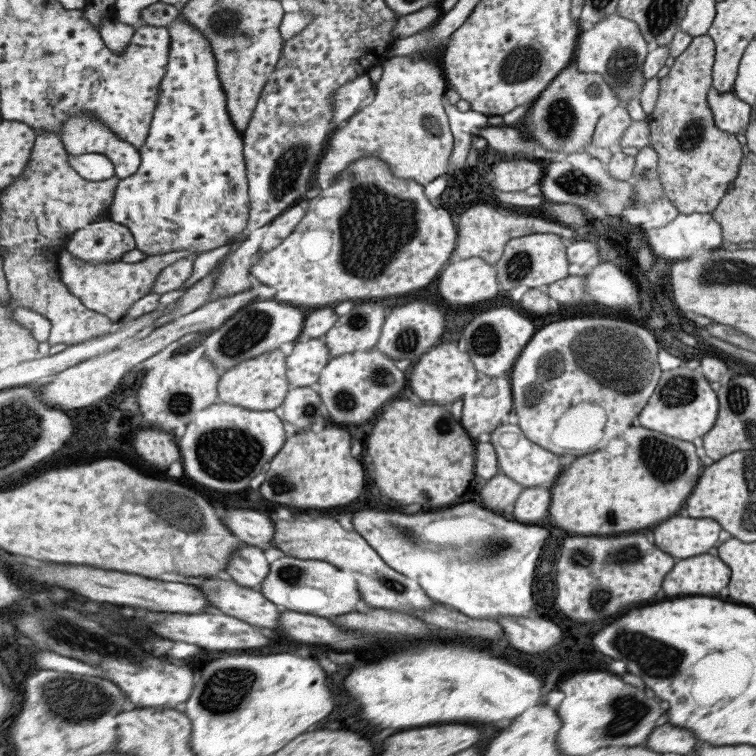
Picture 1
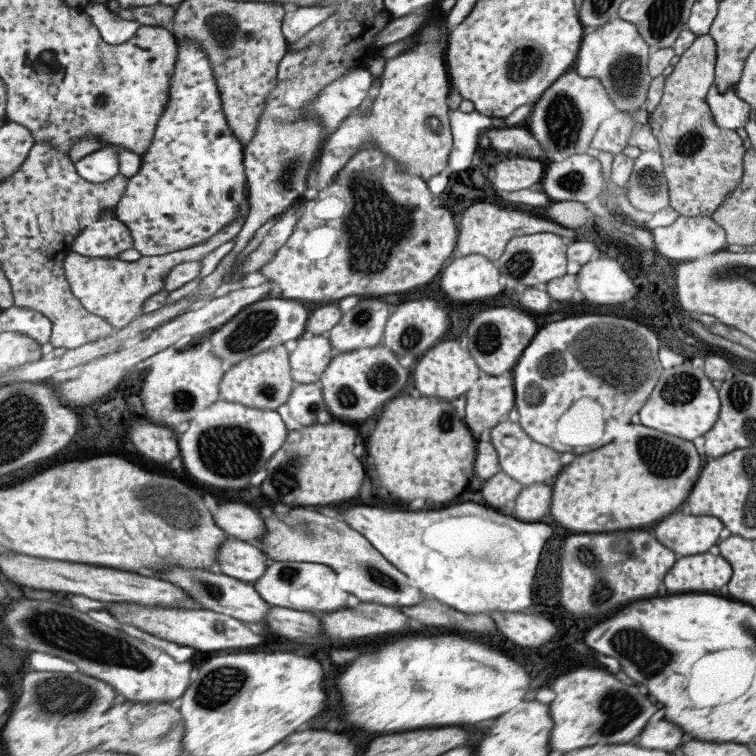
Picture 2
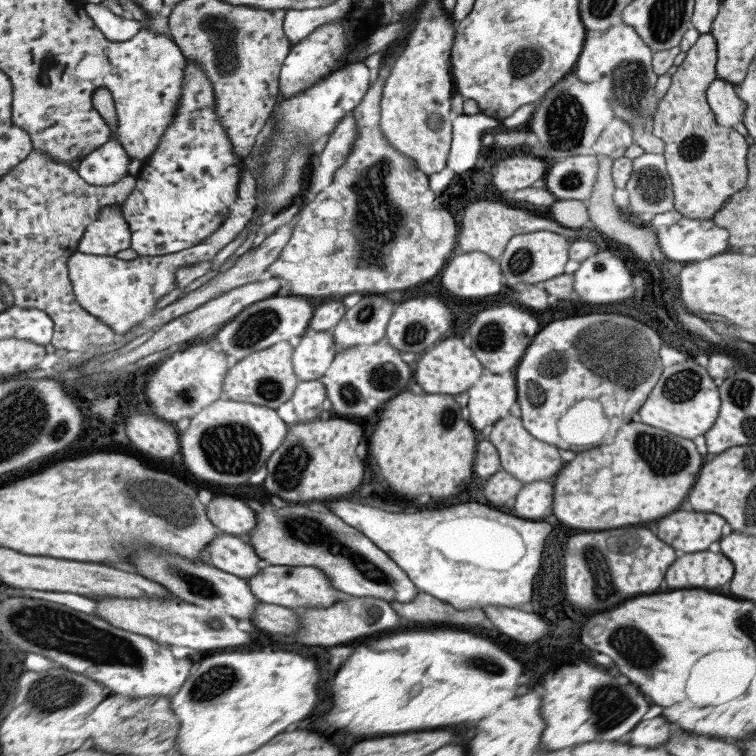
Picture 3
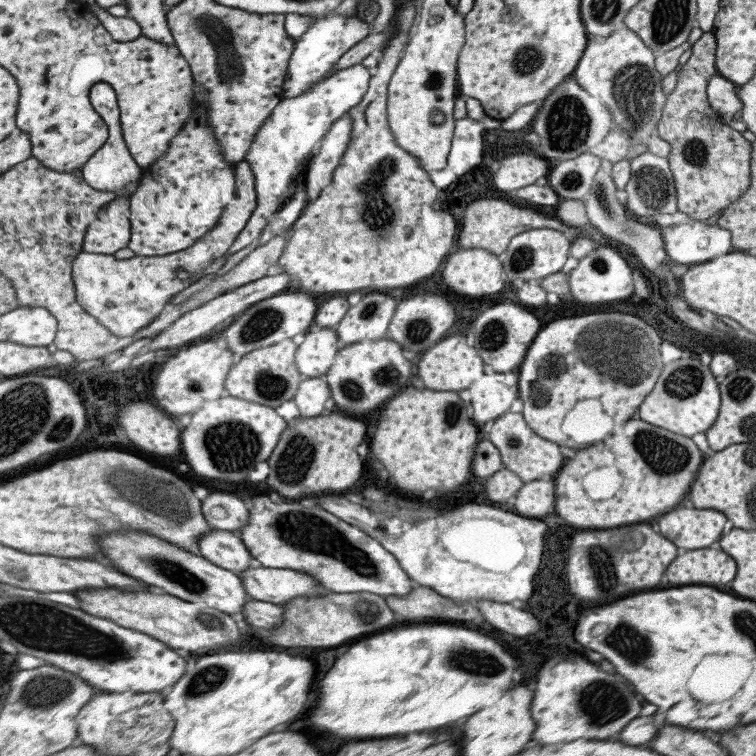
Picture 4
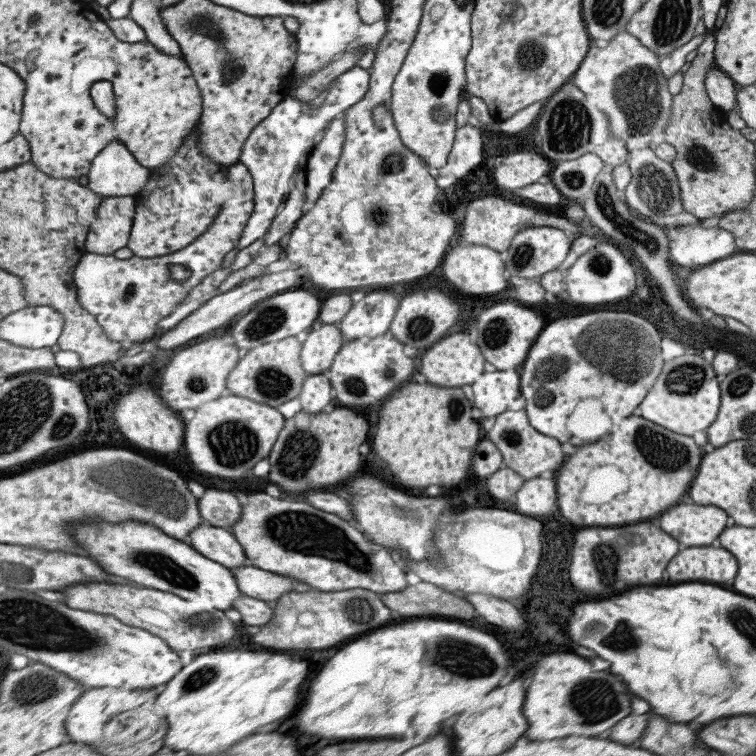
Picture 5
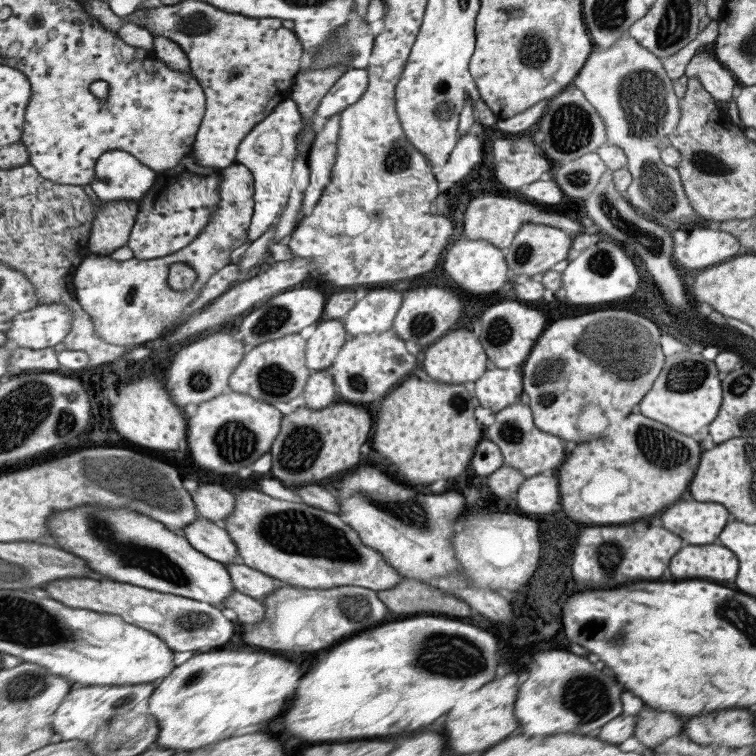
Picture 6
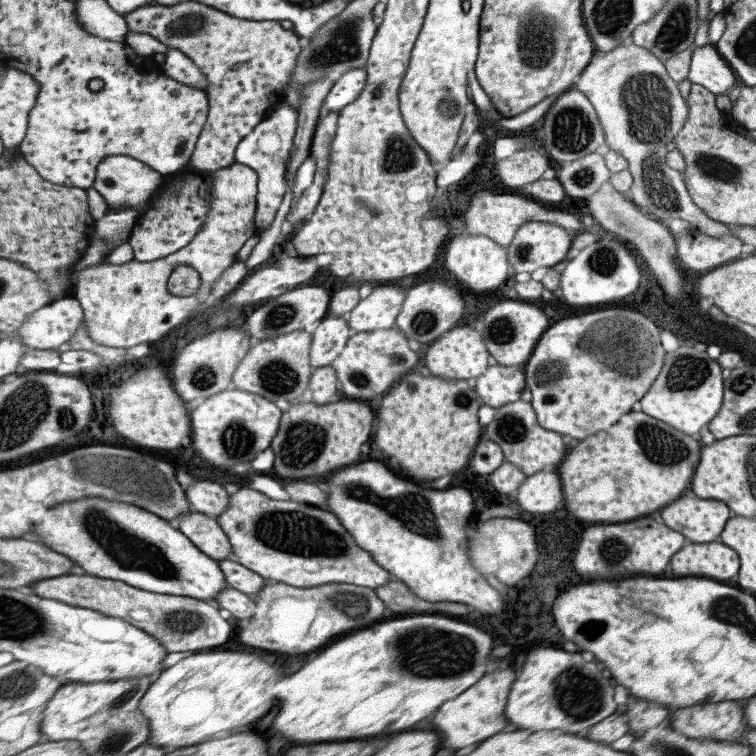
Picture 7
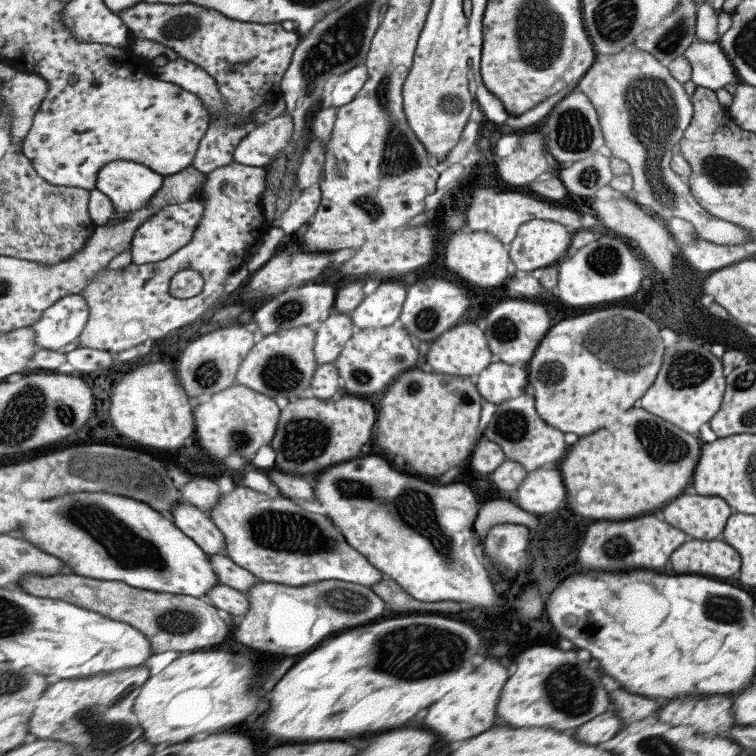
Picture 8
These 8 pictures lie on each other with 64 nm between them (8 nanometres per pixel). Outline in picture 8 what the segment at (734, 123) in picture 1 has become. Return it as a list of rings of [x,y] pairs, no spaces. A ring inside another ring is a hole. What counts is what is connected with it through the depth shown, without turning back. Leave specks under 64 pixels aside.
[[[694,37],[682,55],[690,64],[690,81],[696,86],[715,92],[737,82],[733,67],[717,42],[700,41]]]

